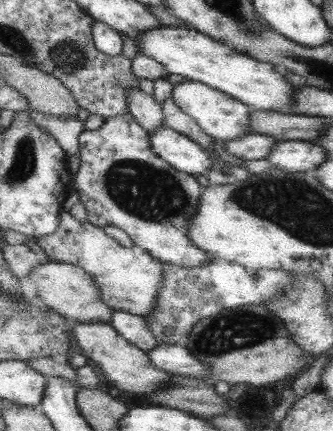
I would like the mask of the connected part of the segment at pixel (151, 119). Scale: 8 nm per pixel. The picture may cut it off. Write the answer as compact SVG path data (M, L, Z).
M126 89L126 97L127 113L144 130L147 130L147 133L156 131L162 125L163 115L161 105L154 100L153 96L142 93L140 89Z

